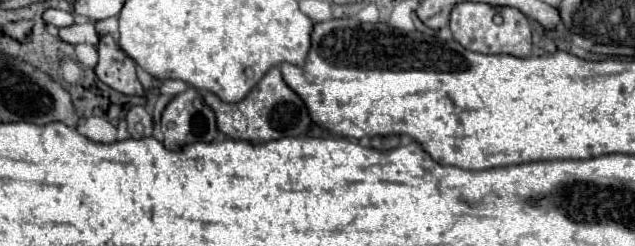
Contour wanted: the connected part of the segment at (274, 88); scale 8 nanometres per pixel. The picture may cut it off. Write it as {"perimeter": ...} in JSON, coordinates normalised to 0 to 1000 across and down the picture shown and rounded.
{"perimeter":[[[427,276],[411,333],[373,423],[351,415],[345,390],[326,374],[323,415],[335,439],[342,472],[342,520],[370,569],[392,569],[395,585],[411,585],[424,569],[439,569],[449,553],[477,553],[490,488],[477,407],[446,333],[439,276]]]}

